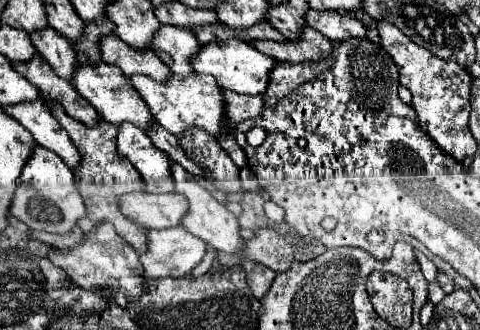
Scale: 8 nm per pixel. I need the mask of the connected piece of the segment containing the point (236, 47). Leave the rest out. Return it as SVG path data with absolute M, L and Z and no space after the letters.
M223 41L223 43L211 43L203 45L203 51L195 57L195 71L215 75L217 83L223 89L231 89L235 93L243 95L265 95L269 87L269 73L277 65L277 59L271 59L269 55L257 51L253 45L247 45L243 41Z

